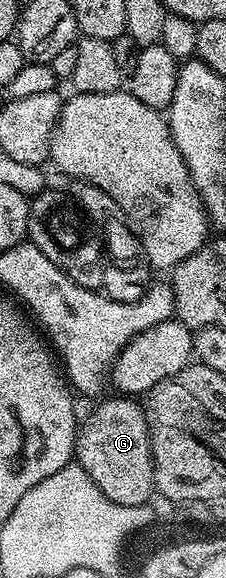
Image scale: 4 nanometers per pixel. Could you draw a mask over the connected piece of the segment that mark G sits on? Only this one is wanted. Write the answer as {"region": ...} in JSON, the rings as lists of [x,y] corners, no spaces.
{"region":[[[112,395],[106,401],[98,400],[93,410],[80,422],[77,431],[77,444],[75,446],[75,461],[83,471],[111,499],[120,505],[135,507],[145,505],[149,496],[154,496],[155,486],[153,483],[153,456],[151,455],[151,439],[149,438],[149,424],[145,418],[144,408],[137,405],[132,396]]]}

